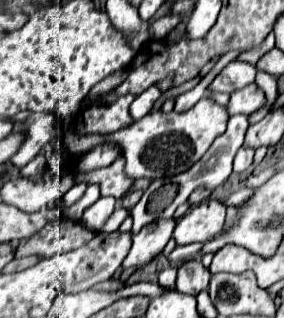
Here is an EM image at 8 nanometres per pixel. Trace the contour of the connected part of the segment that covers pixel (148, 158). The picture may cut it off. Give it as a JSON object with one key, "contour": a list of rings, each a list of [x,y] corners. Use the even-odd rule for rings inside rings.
{"contour":[[[203,97],[189,111],[149,113],[143,119],[131,123],[129,127],[119,129],[119,131],[109,133],[109,135],[99,135],[99,133],[77,135],[75,129],[69,129],[63,137],[63,145],[71,155],[81,155],[81,153],[87,153],[89,149],[105,143],[105,141],[115,141],[123,149],[125,175],[129,179],[147,177],[153,181],[157,177],[171,177],[173,173],[181,173],[181,171],[189,169],[189,165],[199,161],[203,157],[203,153],[211,147],[215,137],[219,137],[225,131],[227,121],[229,121],[229,115],[225,113],[225,107],[217,105],[209,97]]]}

